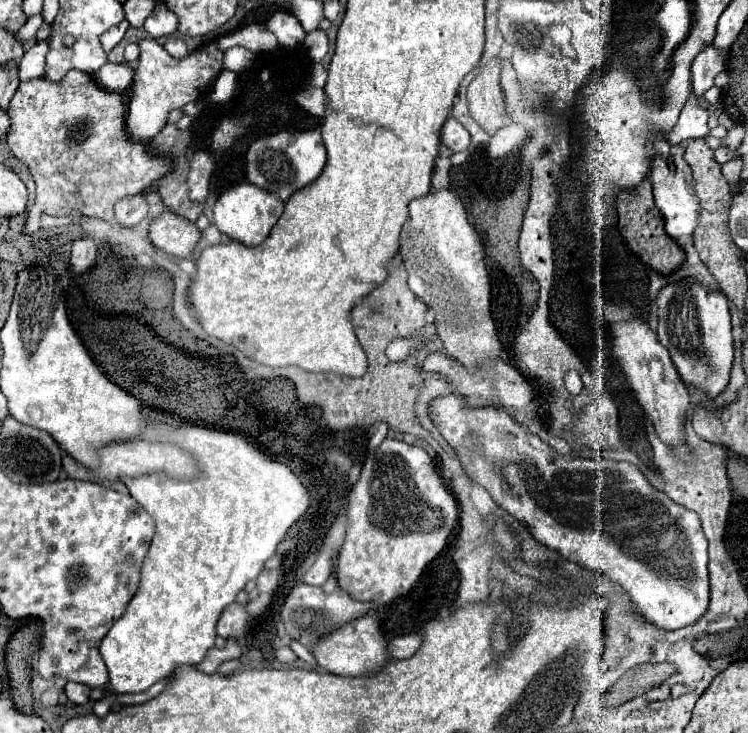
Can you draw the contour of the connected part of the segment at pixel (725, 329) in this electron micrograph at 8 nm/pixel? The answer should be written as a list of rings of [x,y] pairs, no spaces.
[[[686,278],[664,286],[658,296],[658,340],[670,350],[670,358],[680,378],[702,390],[706,398],[716,398],[726,388],[732,368],[732,334],[730,308],[722,290],[712,290],[698,280]]]

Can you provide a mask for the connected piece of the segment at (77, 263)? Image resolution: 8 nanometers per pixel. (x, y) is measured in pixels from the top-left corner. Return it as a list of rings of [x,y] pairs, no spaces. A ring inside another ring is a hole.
[[[90,236],[88,238],[82,238],[82,240],[76,240],[72,244],[70,270],[74,274],[82,274],[88,268],[92,268],[94,266],[94,260],[96,260],[96,246],[94,246],[94,240]]]

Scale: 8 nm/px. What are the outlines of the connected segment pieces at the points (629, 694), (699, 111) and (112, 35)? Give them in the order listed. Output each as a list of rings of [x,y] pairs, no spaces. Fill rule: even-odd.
[[[674,664],[636,666],[632,670],[628,670],[622,678],[618,678],[614,686],[610,686],[610,690],[604,694],[604,708],[618,708],[624,702],[632,700],[634,696],[640,696],[640,694],[648,692],[650,688],[660,686],[676,672],[678,672],[678,668]]]
[[[690,94],[676,126],[668,132],[668,142],[680,144],[686,138],[704,138],[708,132],[708,110],[698,104],[696,94]]]
[[[124,20],[120,26],[114,26],[110,32],[104,32],[104,36],[102,36],[102,44],[106,46],[104,50],[106,52],[110,52],[122,38],[124,38],[124,32],[126,32],[128,29],[128,22]],[[112,46],[112,48],[110,48]]]

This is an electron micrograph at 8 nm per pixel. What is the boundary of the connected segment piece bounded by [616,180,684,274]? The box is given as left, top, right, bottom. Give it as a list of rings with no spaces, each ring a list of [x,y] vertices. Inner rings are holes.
[[[642,180],[632,188],[624,188],[618,194],[618,216],[620,216],[620,234],[628,242],[630,250],[652,270],[660,274],[670,274],[684,262],[684,250],[666,234],[664,218],[654,204],[650,180]]]

